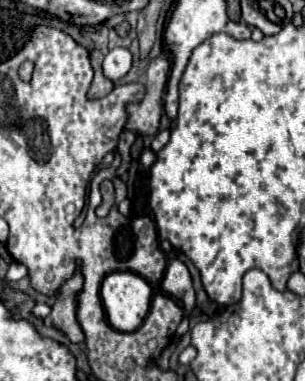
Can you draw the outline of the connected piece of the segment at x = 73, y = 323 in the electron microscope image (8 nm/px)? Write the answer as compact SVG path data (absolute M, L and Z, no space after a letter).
M76 261L76 273L60 287L58 299L52 305L52 313L46 317L46 325L60 327L72 343L82 343L84 341L84 331L76 319L76 295L80 293L84 285L82 277L82 263Z

